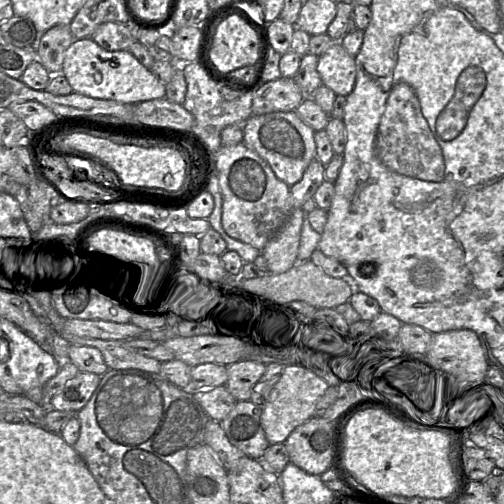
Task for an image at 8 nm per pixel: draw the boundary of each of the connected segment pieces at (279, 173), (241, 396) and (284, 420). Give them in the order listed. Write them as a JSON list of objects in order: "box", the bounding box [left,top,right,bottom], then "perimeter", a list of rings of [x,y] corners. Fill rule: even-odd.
[{"box":[242,111,317,186],"perimeter":[[[296,111],[252,115],[242,129],[243,143],[264,159],[274,174],[289,186],[301,180],[308,165],[317,157],[315,131],[301,120]]]},{"box":[225,359,264,401],"perimeter":[[[251,359],[230,364],[227,367],[225,387],[237,401],[248,401],[251,389],[264,373],[264,364]]]},{"box":[261,363,328,444],"perimeter":[[[304,363],[280,364],[280,373],[262,405],[261,425],[270,444],[284,443],[289,434],[315,415],[315,407],[328,385]]]}]

